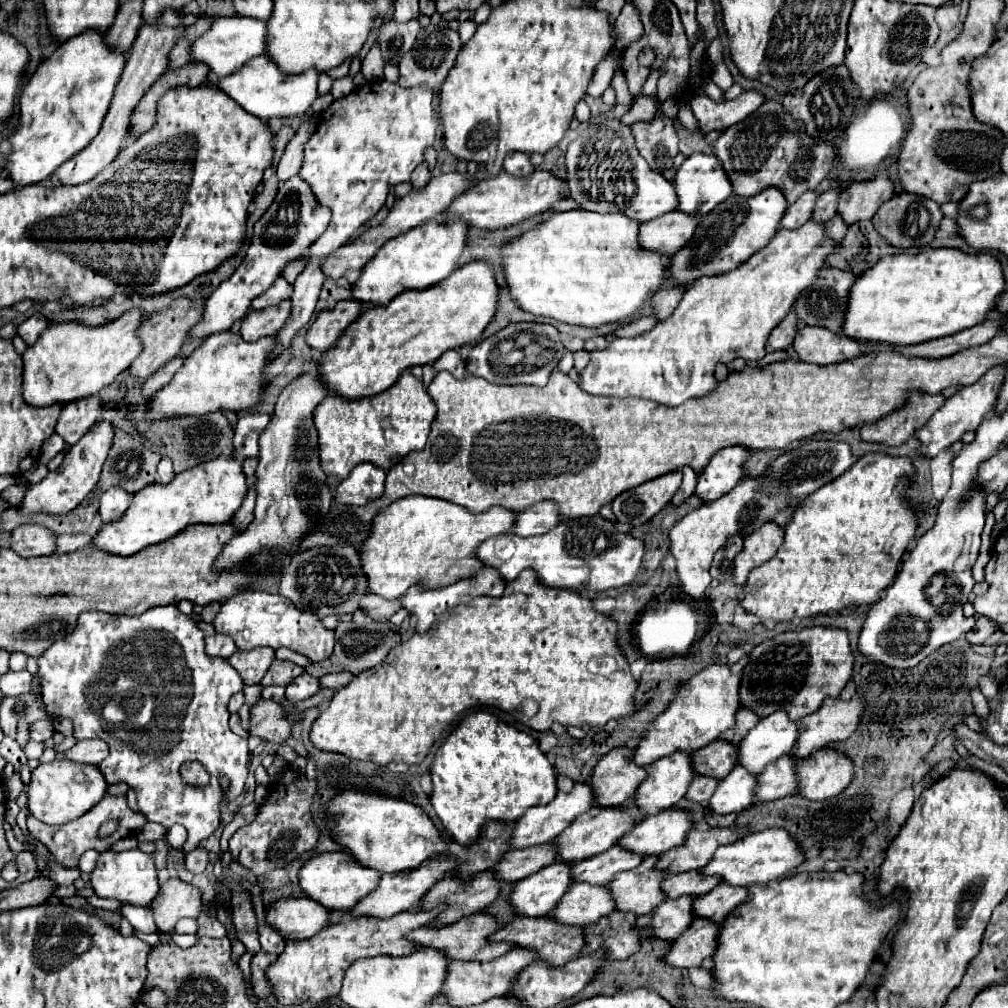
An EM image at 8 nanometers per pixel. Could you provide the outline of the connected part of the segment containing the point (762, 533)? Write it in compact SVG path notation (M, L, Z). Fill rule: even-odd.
M769 522L767 526L761 526L759 530L755 530L755 534L745 538L745 548L735 558L735 584L745 584L749 572L755 566L767 562L777 554L777 550L783 546L783 534L783 526Z

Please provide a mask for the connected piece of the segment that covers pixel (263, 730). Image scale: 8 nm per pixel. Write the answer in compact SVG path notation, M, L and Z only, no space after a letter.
M259 700L257 706L251 710L251 726L249 732L267 738L269 742L285 742L291 736L291 718L287 716L285 708L273 700Z

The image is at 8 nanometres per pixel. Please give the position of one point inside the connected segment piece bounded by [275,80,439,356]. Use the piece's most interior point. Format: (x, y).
(368, 141)

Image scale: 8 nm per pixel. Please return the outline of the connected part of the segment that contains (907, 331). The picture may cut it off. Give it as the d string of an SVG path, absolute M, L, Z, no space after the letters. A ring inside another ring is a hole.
M927 248L915 256L887 256L881 258L873 268L865 270L851 288L851 306L847 310L847 322L843 324L843 330L853 340L885 342L895 346L921 344L985 322L995 312L997 298L1003 292L1003 268L993 254L967 254L959 248Z

